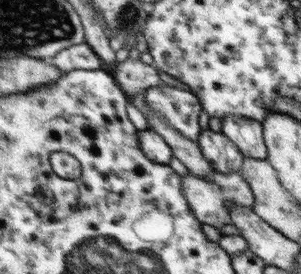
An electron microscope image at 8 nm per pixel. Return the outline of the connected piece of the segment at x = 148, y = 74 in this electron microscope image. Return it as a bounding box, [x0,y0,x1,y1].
[114,59,161,98]

